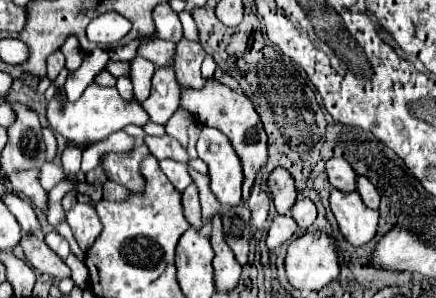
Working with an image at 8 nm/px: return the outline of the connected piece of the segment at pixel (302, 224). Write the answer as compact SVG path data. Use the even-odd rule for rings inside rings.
M305 198L305 200L299 200L291 208L291 216L295 218L295 222L297 222L297 226L301 230L307 230L315 222L315 218L317 218L317 208L315 208L315 204L311 200Z

